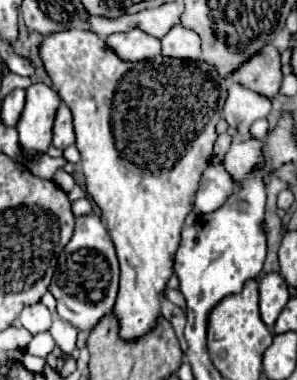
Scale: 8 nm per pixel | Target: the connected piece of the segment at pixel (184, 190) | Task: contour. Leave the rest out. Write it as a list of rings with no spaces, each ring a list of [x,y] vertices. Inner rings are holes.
[[[89,30],[49,34],[43,40],[39,54],[53,80],[53,88],[73,112],[75,144],[81,152],[81,170],[87,180],[87,192],[101,208],[101,216],[107,222],[107,230],[117,248],[121,282],[113,310],[121,324],[119,334],[125,340],[139,338],[145,330],[151,330],[161,316],[159,294],[163,294],[167,280],[173,274],[173,254],[181,240],[183,220],[193,210],[201,174],[213,158],[213,144],[217,140],[215,126],[227,98],[225,78],[219,76],[215,66],[195,60],[157,56],[155,60],[125,62],[103,38]],[[115,90],[121,90],[123,114],[119,122],[111,116],[113,102],[119,98]]]

